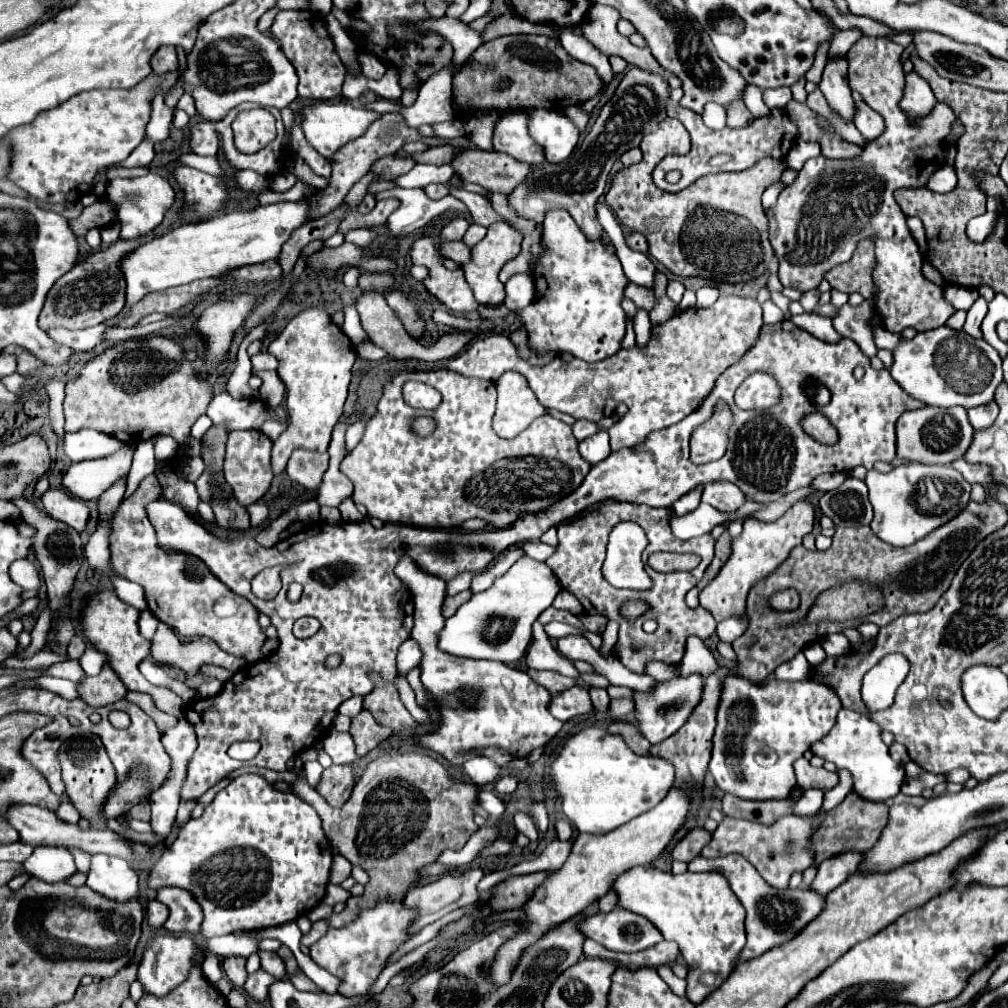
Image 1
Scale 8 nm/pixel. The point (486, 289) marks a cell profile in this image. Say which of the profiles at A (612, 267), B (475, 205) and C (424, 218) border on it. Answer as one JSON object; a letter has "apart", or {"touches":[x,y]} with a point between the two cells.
{"A":{"touches":[490,305]},"B":{"touches":[504,222]},"C":"apart"}

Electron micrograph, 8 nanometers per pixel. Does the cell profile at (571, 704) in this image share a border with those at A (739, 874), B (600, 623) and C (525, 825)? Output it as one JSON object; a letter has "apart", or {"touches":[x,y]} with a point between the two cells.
{"A":"apart","B":"apart","C":"apart"}

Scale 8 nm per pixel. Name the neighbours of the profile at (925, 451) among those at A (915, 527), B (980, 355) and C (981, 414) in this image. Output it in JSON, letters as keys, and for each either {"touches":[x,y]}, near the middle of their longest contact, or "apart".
{"A":{"touches":[925,464]},"B":{"touches":[947,407]},"C":{"touches":[969,421]}}

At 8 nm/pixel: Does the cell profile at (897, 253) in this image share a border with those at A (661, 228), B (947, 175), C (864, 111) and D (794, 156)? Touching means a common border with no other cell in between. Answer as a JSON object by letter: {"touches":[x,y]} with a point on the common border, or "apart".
{"A":{"touches":[768,233]},"B":{"touches":[931,174]},"C":{"touches":[874,110]},"D":{"touches":[808,159]}}

